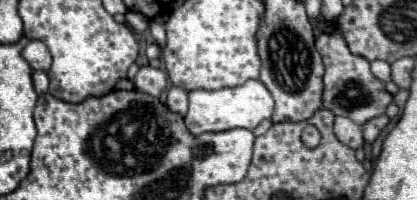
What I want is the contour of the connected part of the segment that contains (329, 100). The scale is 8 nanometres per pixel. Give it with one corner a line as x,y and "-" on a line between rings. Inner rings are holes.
321,33
315,39
315,47
321,53
323,65
325,65
325,89
323,89
323,107
331,109
335,115
343,115
353,119
355,123
363,125
369,119
383,115
385,107
393,101
393,97
385,91
385,85
373,77
373,73
369,71
369,61
353,55
347,45
345,39
339,33

